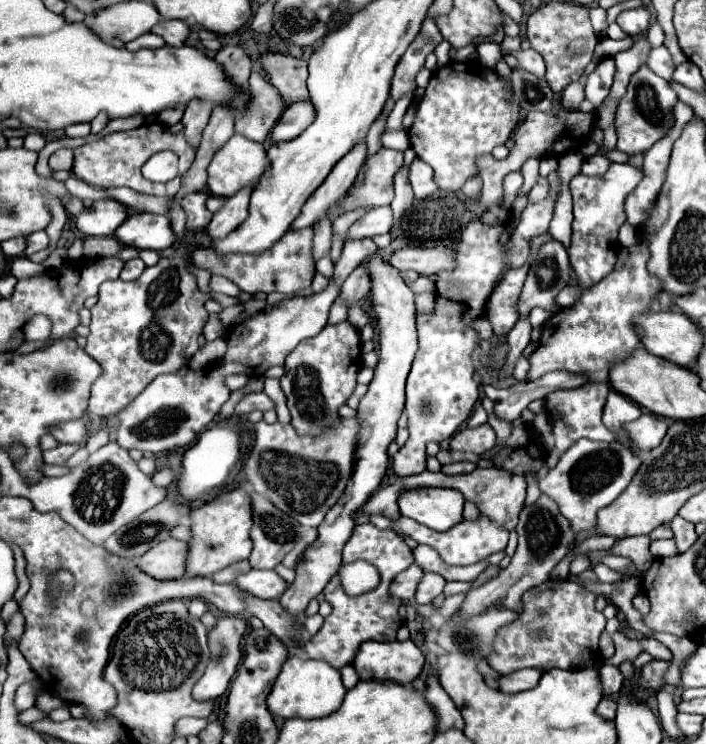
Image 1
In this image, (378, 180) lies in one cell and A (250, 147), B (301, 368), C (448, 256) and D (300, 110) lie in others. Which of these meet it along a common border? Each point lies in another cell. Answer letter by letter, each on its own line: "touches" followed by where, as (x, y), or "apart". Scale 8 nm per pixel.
A: apart
B: apart
C: apart
D: apart

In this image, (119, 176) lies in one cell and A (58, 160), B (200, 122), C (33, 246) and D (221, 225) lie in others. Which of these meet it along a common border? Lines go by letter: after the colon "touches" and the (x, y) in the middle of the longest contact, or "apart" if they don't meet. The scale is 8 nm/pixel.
A: touches (73, 160)
B: touches (188, 140)
C: apart
D: apart

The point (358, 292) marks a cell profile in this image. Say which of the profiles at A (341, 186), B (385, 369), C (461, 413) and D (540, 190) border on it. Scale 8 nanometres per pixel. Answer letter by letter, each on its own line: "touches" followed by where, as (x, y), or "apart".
A: apart
B: touches (371, 279)
C: apart
D: apart

